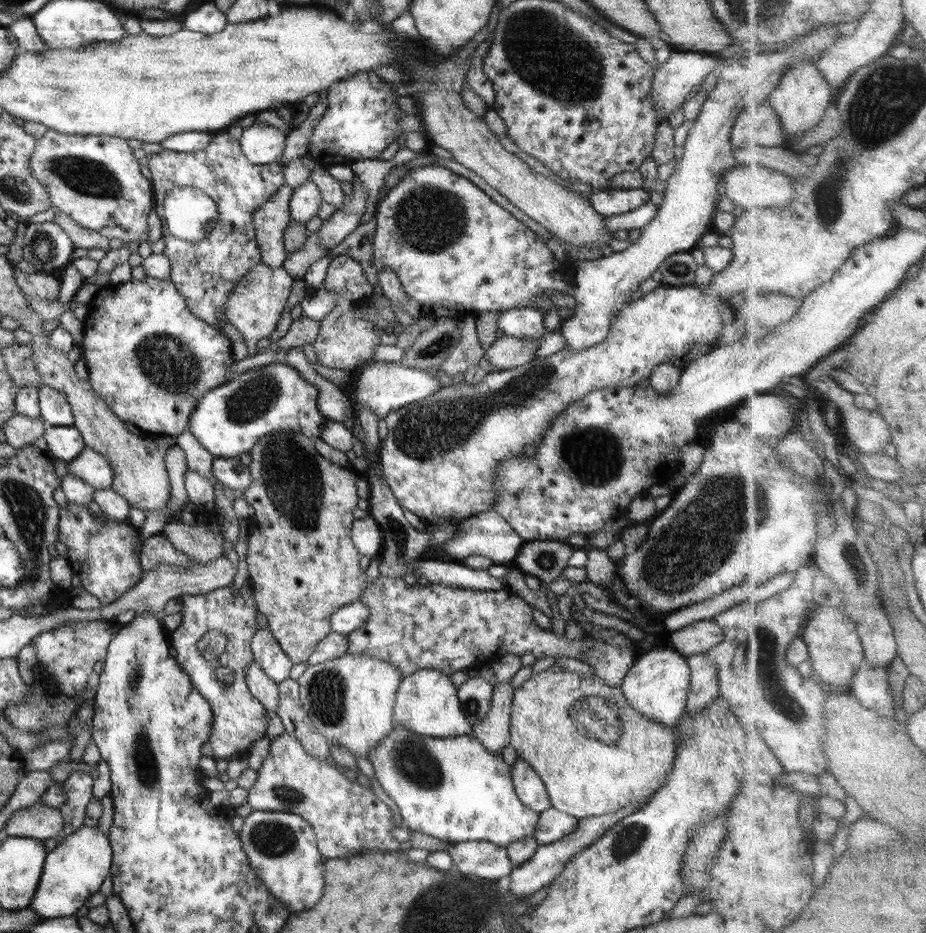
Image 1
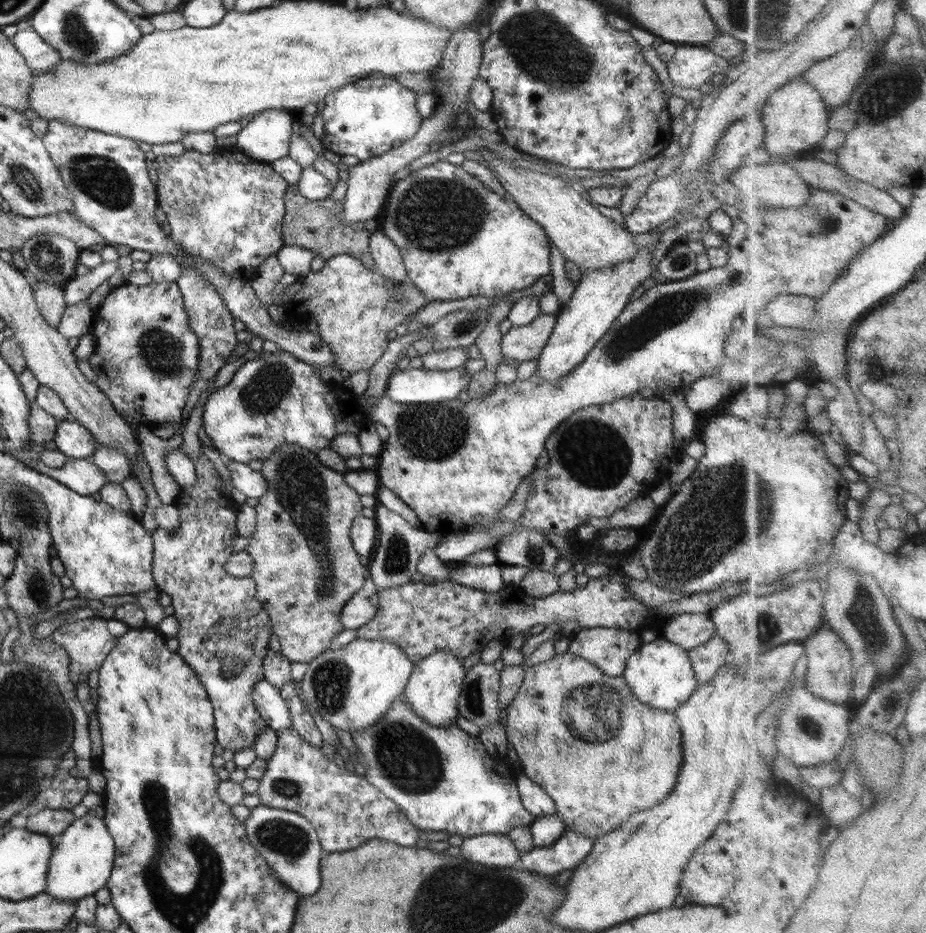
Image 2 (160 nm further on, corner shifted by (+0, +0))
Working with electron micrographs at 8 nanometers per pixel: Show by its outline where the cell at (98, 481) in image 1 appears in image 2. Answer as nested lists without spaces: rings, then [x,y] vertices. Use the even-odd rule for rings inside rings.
[[[99,445],[90,456],[90,460],[107,474],[109,482],[121,483],[131,474],[129,458],[124,451],[119,451],[117,448]]]

